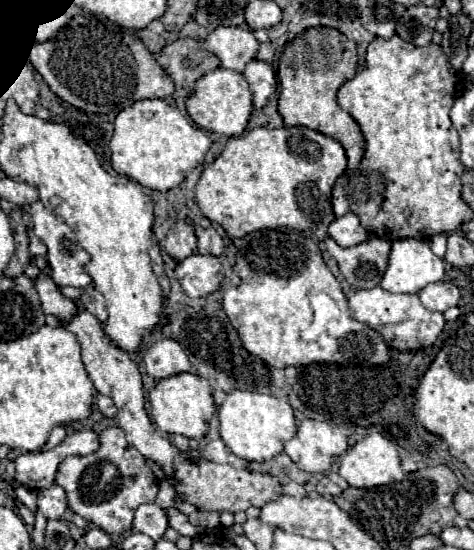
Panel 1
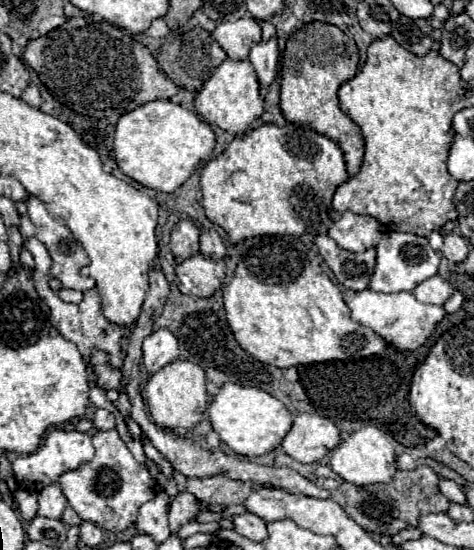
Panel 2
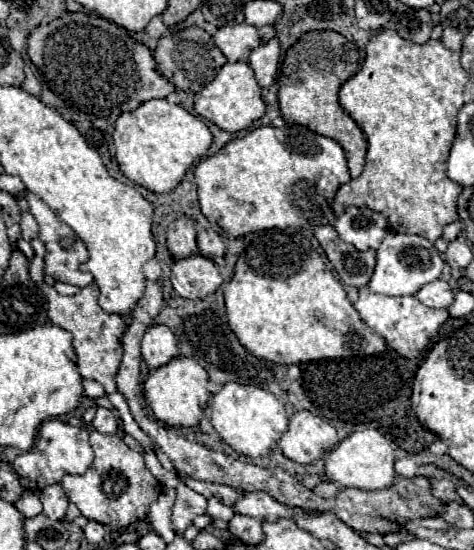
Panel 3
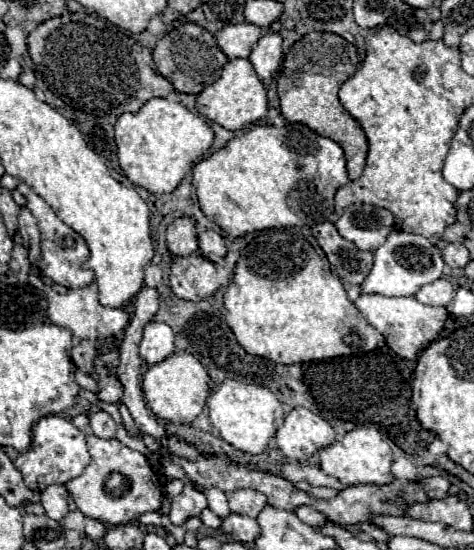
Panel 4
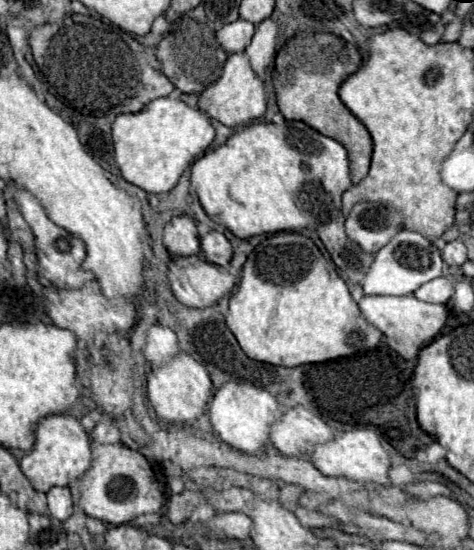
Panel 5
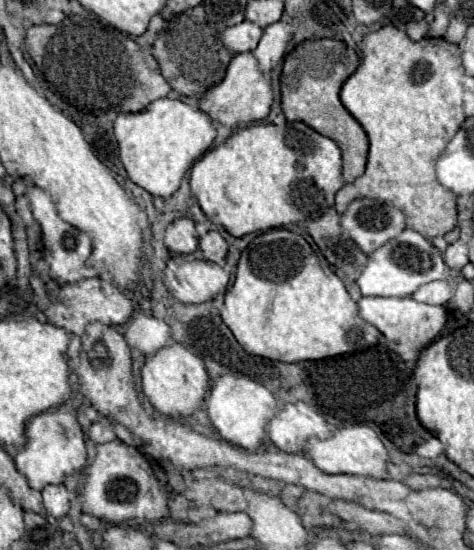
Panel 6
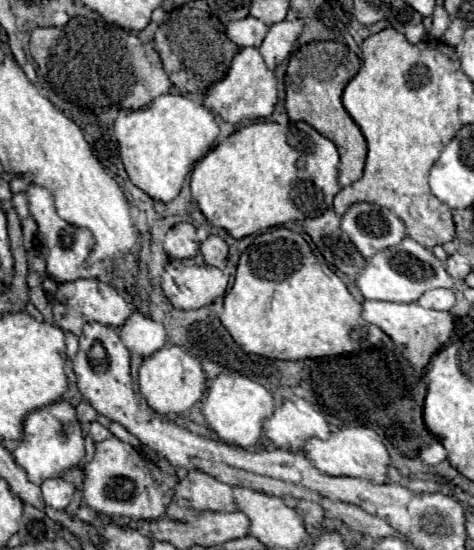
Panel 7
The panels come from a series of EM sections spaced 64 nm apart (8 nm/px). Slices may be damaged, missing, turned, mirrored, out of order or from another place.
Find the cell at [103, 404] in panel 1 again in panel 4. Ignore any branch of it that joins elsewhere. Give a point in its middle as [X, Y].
[101, 424]

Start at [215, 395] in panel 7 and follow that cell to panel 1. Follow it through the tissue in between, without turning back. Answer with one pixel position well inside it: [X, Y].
[254, 425]

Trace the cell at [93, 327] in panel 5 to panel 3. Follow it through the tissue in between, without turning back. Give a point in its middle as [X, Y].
[96, 336]

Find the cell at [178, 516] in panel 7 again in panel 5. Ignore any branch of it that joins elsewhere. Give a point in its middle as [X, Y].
[203, 514]

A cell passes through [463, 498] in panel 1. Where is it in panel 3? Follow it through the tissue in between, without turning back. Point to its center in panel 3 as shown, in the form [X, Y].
[444, 490]

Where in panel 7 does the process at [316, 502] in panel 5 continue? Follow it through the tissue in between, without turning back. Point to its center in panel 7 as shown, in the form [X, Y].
[307, 513]

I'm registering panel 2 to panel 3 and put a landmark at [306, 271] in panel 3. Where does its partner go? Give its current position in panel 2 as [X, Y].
[304, 277]

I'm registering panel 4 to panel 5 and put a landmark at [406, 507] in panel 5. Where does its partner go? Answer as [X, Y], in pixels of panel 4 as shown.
[407, 501]

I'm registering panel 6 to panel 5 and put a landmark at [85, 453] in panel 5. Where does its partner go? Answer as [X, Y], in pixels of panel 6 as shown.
[81, 451]

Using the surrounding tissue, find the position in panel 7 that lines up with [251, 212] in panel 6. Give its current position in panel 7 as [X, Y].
[252, 212]

